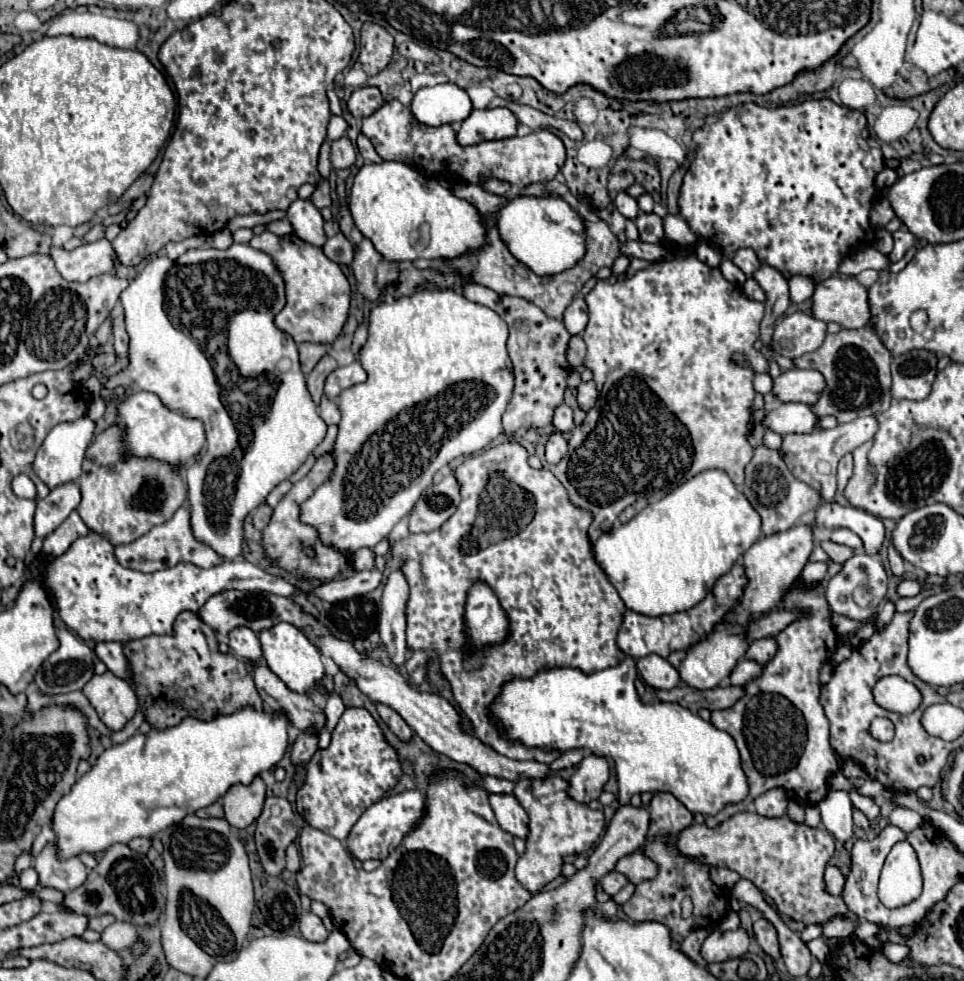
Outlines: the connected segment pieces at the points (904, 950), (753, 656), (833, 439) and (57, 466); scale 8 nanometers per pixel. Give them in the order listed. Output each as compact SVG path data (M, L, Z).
M885 943L881 951L883 951L883 955L885 955L889 961L901 963L901 961L905 961L905 959L907 959L909 947L905 947L905 945L897 945L897 943Z
M759 639L759 641L753 641L749 643L747 651L745 651L745 659L751 659L751 661L757 661L757 663L767 663L773 655L777 653L777 645L775 645L775 639Z
M859 417L855 421L837 425L833 429L821 429L821 431L815 431L815 433L801 433L801 435L799 433L783 435L781 457L797 479L805 481L815 491L819 491L819 495L823 499L831 501L835 491L837 491L837 463L839 463L839 459L845 453L851 453L861 443L873 439L877 429L879 429L879 425L877 425L875 417Z
M81 417L75 423L61 423L55 425L49 435L45 437L43 445L37 451L35 463L33 463L33 471L35 475L49 487L55 489L59 485L65 485L67 481L77 481L81 475L81 463L83 463L83 455L87 445L93 439L93 431L95 431L95 421L91 421L89 417Z

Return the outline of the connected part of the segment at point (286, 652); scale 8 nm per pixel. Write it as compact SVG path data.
M279 621L277 625L273 625L271 629L259 631L259 643L261 643L261 651L263 657L269 665L269 669L293 691L297 693L307 693L315 689L315 681L319 681L325 675L325 667L321 663L321 655L317 651L317 647L307 639L307 635L297 629L291 623Z

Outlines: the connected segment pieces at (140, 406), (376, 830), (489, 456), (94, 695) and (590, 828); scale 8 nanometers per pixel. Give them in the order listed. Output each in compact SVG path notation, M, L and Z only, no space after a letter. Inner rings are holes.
M147 391L131 393L125 399L117 401L117 407L119 407L119 425L125 429L123 439L129 445L129 455L153 457L171 465L185 467L205 443L203 423L199 419L185 417L179 411L169 411L159 401L159 397L155 397L155 393Z
M403 791L399 795L383 797L375 805L371 805L359 821L353 825L351 833L345 839L345 849L353 859L367 861L367 859L385 859L401 839L415 827L425 811L425 797L419 791Z
M505 441L481 455L467 457L455 469L455 477L461 483L461 505L455 515L431 533L417 533L397 541L391 551L401 563L411 589L407 601L407 649L431 649L441 657L441 671L451 683L461 711L469 719L471 731L483 743L511 759L551 763L561 755L555 753L555 749L523 749L523 745L503 741L499 729L495 729L491 717L487 717L487 701L499 693L499 685L503 685L507 677L535 677L539 669L555 667L573 667L583 673L593 673L619 665L625 659L625 653L617 645L617 631L627 607L593 559L591 543L587 539L591 513L577 509L569 501L563 485L553 475L549 479L549 471L531 469L527 457L529 453L515 441ZM415 561L421 563L423 577L415 577ZM475 581L487 583L499 597L501 607L509 617L509 639L501 645L487 647L485 651L465 655L465 597Z
M111 671L93 675L83 687L83 693L95 707L99 719L111 731L119 731L139 709L133 687L125 679L115 677Z
M549 775L543 781L517 781L515 785L513 795L529 815L529 837L525 839L525 853L517 861L515 877L531 895L539 893L547 883L561 875L565 855L581 855L589 851L603 833L603 811L595 811L585 803L577 803L573 797L569 797L567 789L569 783L559 775Z

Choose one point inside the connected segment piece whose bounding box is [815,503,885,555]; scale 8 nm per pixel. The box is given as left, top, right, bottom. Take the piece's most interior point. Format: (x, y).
(868, 527)

